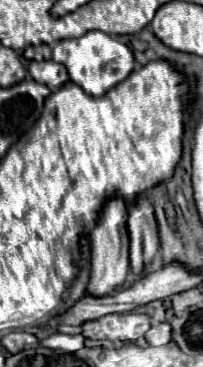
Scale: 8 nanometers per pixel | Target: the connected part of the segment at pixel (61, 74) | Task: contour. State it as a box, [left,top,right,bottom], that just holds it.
[29,60,69,90]

